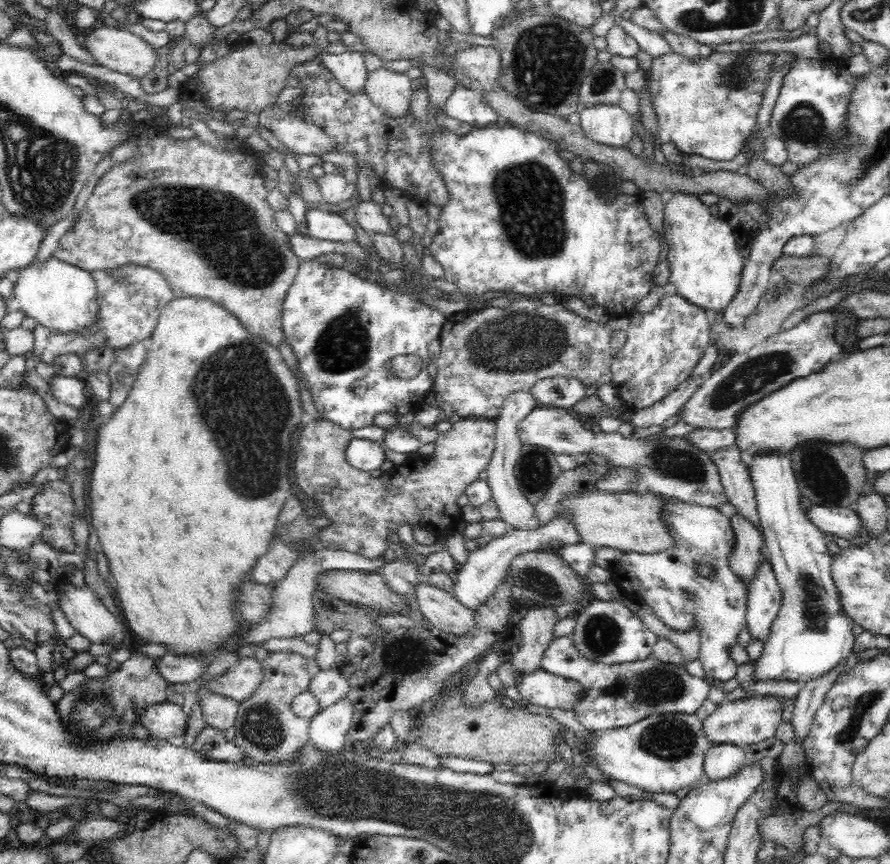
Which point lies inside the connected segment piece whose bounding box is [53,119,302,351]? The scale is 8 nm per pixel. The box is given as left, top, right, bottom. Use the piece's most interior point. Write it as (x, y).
(199, 215)

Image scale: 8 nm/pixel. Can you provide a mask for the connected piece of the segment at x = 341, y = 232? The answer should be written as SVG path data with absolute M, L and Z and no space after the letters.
M309 209L303 230L307 236L336 243L357 243L354 229L343 217L321 209Z

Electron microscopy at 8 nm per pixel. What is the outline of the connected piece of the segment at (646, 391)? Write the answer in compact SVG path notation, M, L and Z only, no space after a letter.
M680 295L667 296L644 316L632 316L628 340L611 362L613 385L628 410L651 407L686 382L711 341L706 311Z

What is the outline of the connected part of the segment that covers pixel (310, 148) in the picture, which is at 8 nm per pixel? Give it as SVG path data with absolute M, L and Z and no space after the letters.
M277 105L258 114L262 127L272 131L282 144L297 154L315 154L322 156L334 151L333 139L315 124L307 124Z

